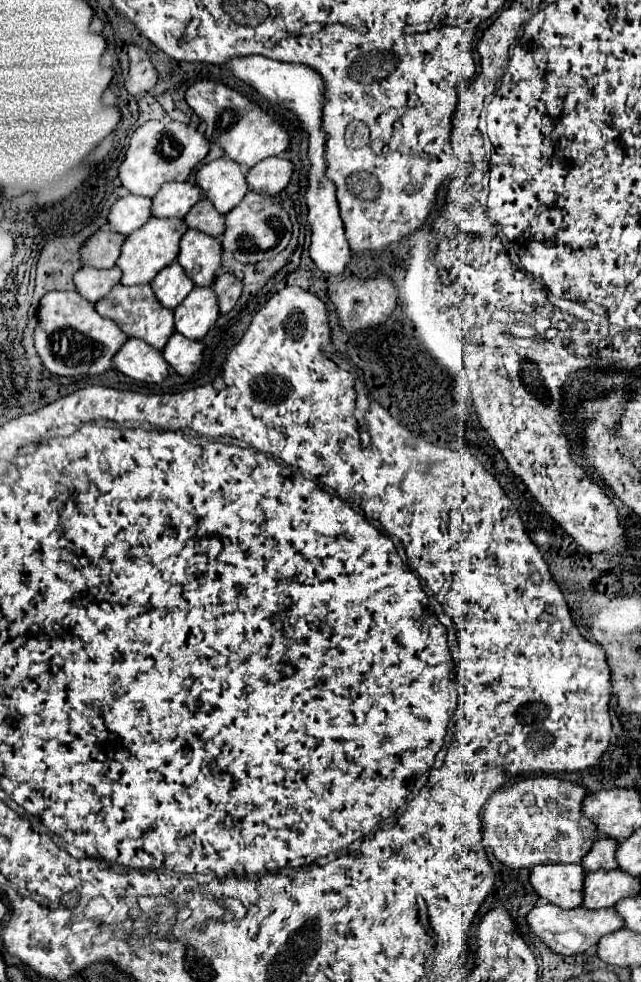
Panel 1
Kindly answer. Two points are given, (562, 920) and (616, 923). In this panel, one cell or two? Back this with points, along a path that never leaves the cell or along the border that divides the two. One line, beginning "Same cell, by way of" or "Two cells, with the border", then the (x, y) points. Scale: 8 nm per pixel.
Same cell, by way of (589, 927)

